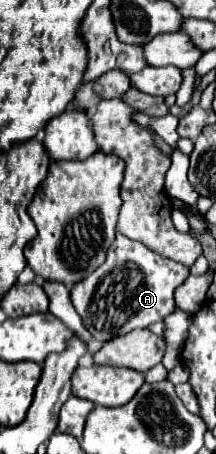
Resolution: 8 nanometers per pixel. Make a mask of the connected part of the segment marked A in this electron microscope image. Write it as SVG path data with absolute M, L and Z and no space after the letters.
M116 233L106 261L92 275L72 287L70 299L90 335L98 343L106 343L118 335L144 329L150 323L162 321L166 315L170 315L176 309L174 291L184 283L186 277L188 267L182 263L174 263L172 259L154 253L142 243Z

